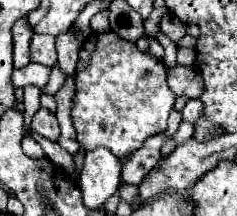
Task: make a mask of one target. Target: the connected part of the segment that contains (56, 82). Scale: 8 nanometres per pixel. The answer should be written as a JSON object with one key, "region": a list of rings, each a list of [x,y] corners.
{"region":[[[53,67],[53,71],[51,71],[51,83],[49,83],[47,89],[43,89],[43,93],[51,93],[51,95],[55,95],[55,91],[65,83],[65,79],[67,79],[67,77],[61,73],[61,69]]]}

